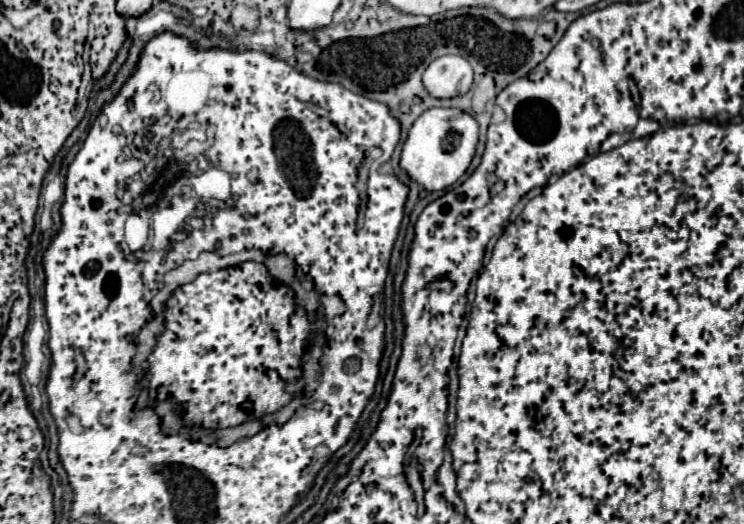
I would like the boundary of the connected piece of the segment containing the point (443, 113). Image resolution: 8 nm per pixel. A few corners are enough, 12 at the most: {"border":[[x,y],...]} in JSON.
{"border":[[434,107],[412,125],[400,167],[426,191],[468,169],[478,123]]}

